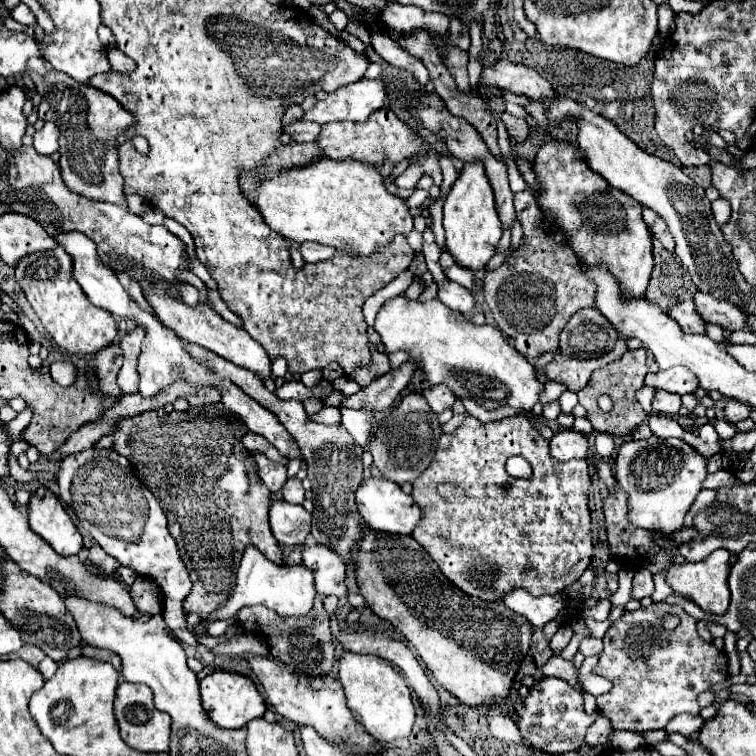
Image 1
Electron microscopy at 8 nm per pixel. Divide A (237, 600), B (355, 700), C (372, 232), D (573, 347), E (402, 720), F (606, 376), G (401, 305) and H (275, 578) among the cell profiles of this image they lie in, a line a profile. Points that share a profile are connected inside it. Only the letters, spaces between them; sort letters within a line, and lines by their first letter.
A H
B E
C
D
F
G

